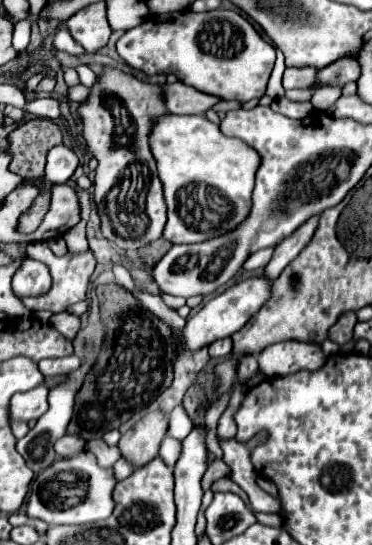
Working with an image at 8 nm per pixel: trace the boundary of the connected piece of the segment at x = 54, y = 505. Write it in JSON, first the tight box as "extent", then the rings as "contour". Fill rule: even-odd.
{"extent":[27,451,115,525],"contour":[[[83,451],[69,459],[57,459],[31,481],[27,517],[41,519],[49,525],[83,525],[107,519],[113,511],[111,491],[115,483],[113,469],[101,469],[91,451]]]}

